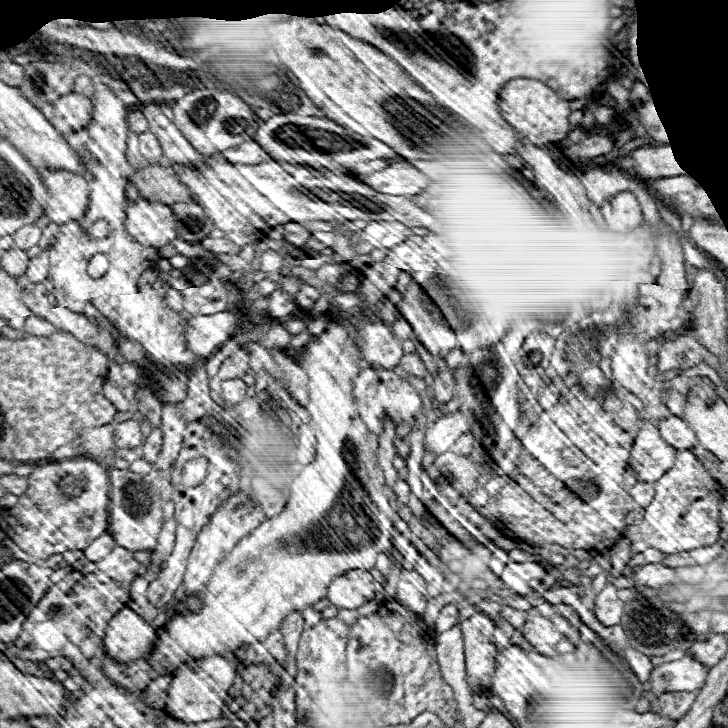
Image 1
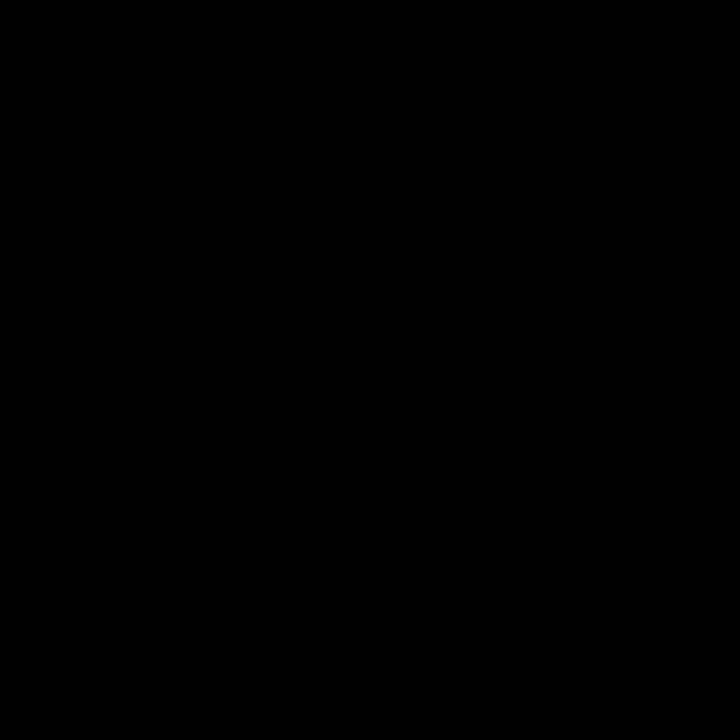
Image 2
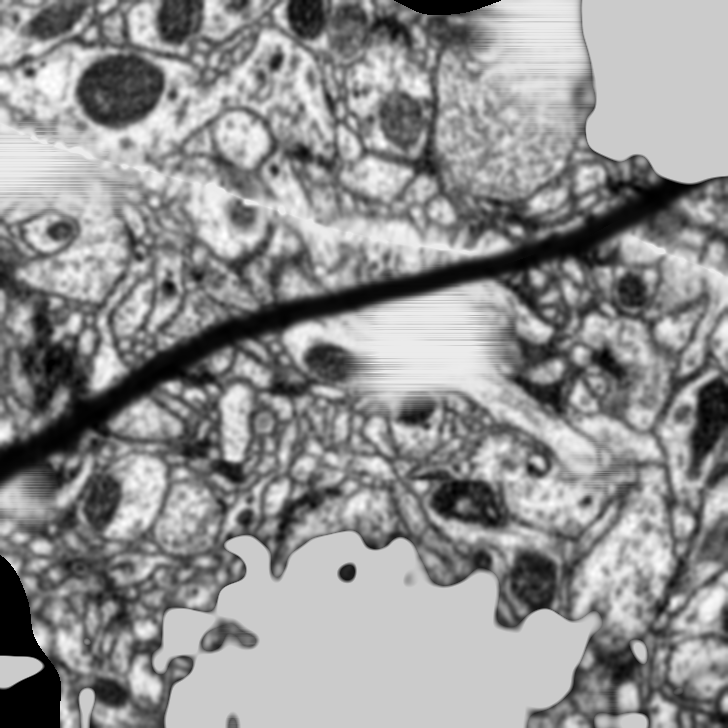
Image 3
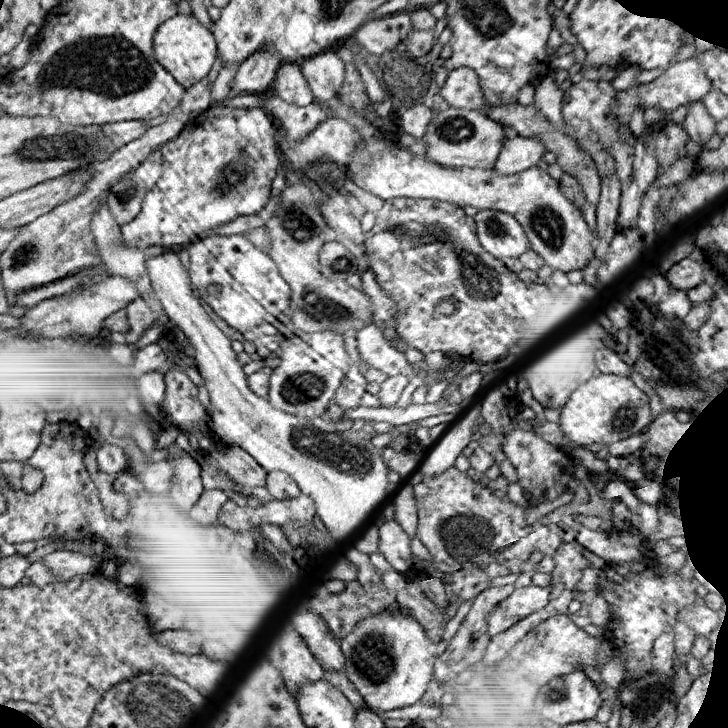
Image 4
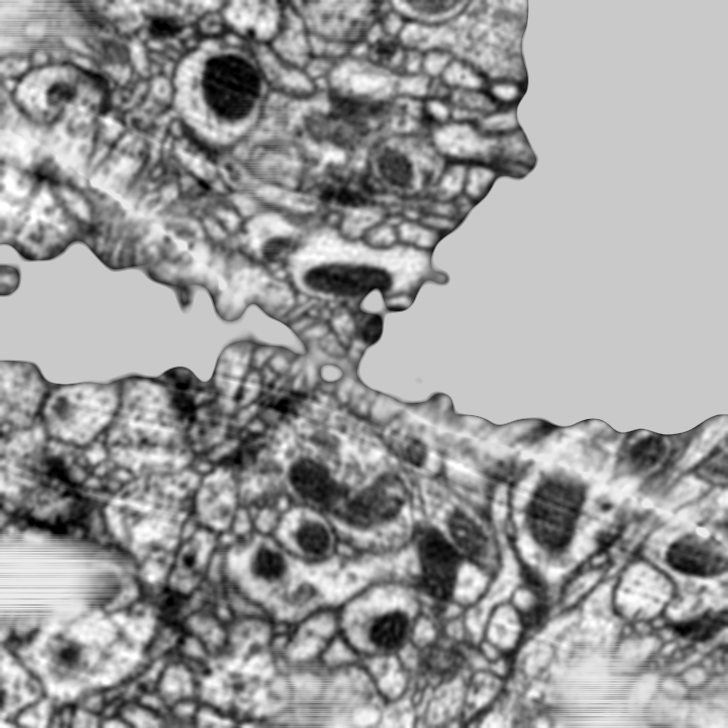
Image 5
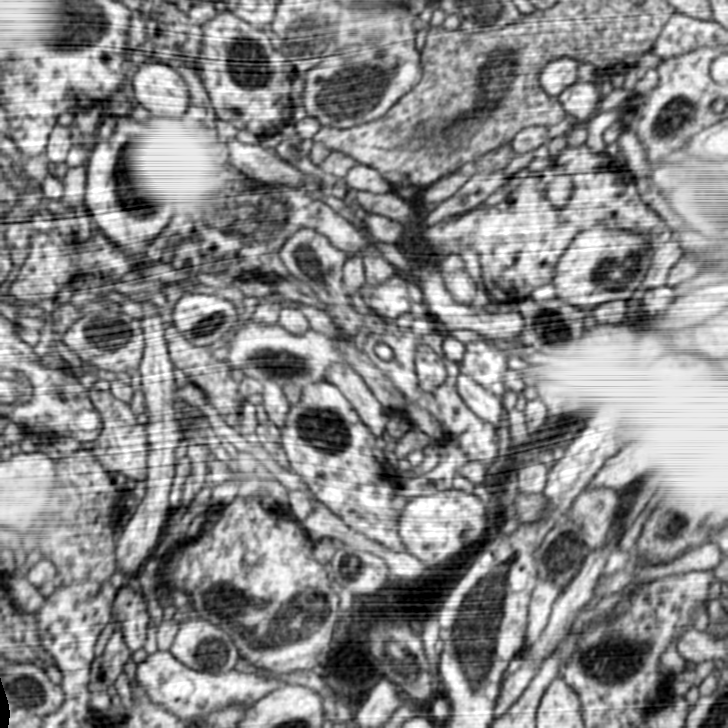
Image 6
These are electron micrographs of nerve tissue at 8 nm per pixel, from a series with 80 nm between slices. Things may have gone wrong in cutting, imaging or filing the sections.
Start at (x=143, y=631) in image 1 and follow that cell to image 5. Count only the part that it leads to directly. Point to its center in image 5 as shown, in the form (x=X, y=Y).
(x=257, y=15)

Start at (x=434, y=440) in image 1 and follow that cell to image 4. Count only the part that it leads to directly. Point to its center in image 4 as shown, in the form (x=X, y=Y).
(x=348, y=392)

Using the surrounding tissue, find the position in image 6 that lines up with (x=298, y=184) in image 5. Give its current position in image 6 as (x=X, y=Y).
(x=212, y=265)

